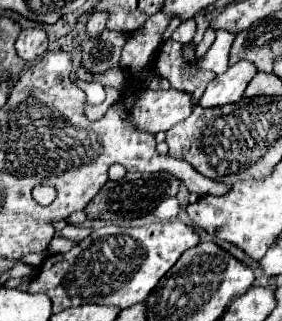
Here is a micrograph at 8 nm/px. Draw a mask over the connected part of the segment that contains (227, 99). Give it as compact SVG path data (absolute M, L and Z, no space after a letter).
M238 61L238 65L230 65L222 75L216 75L214 81L208 83L204 95L200 97L202 107L218 107L226 103L236 103L242 99L244 89L258 73L250 61Z

